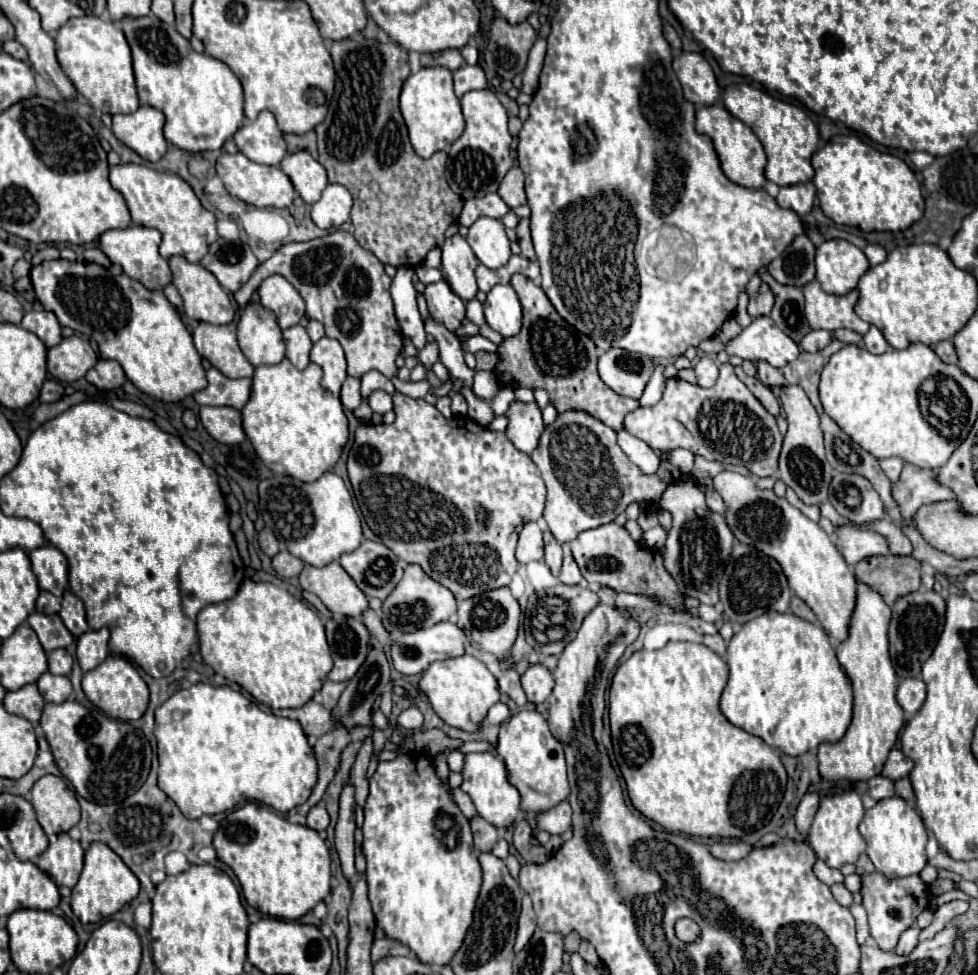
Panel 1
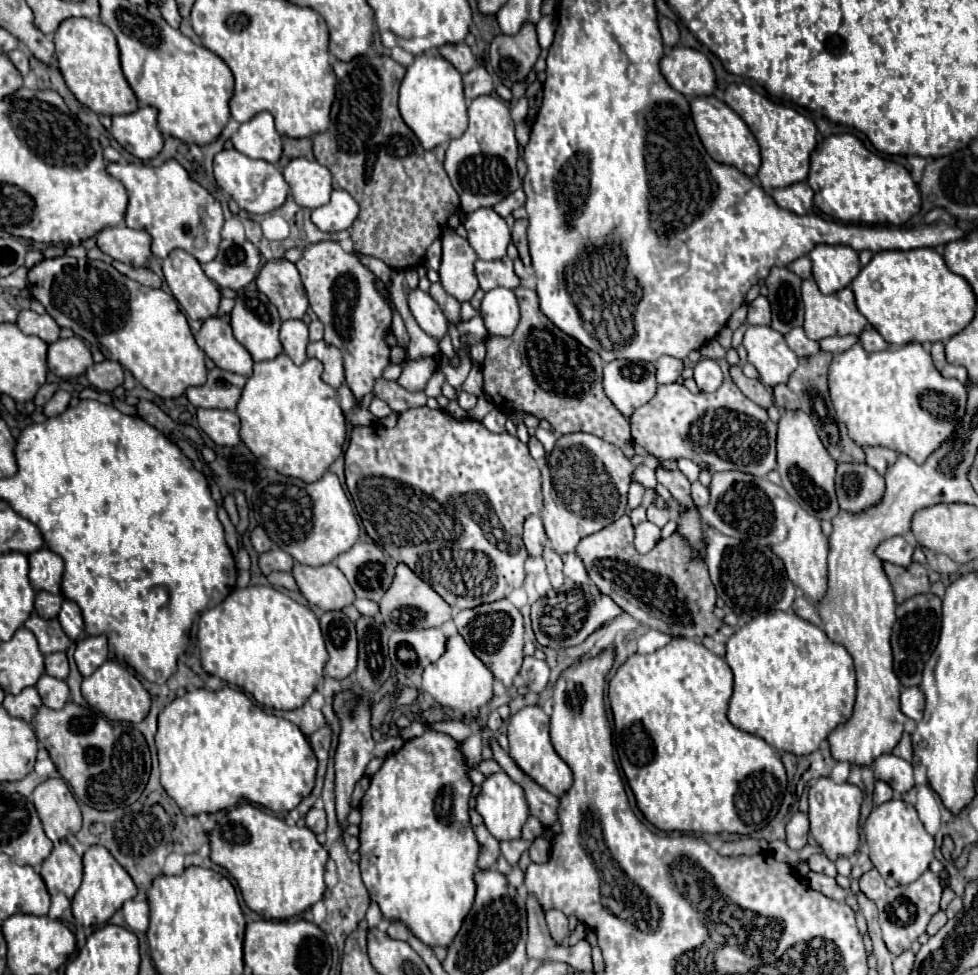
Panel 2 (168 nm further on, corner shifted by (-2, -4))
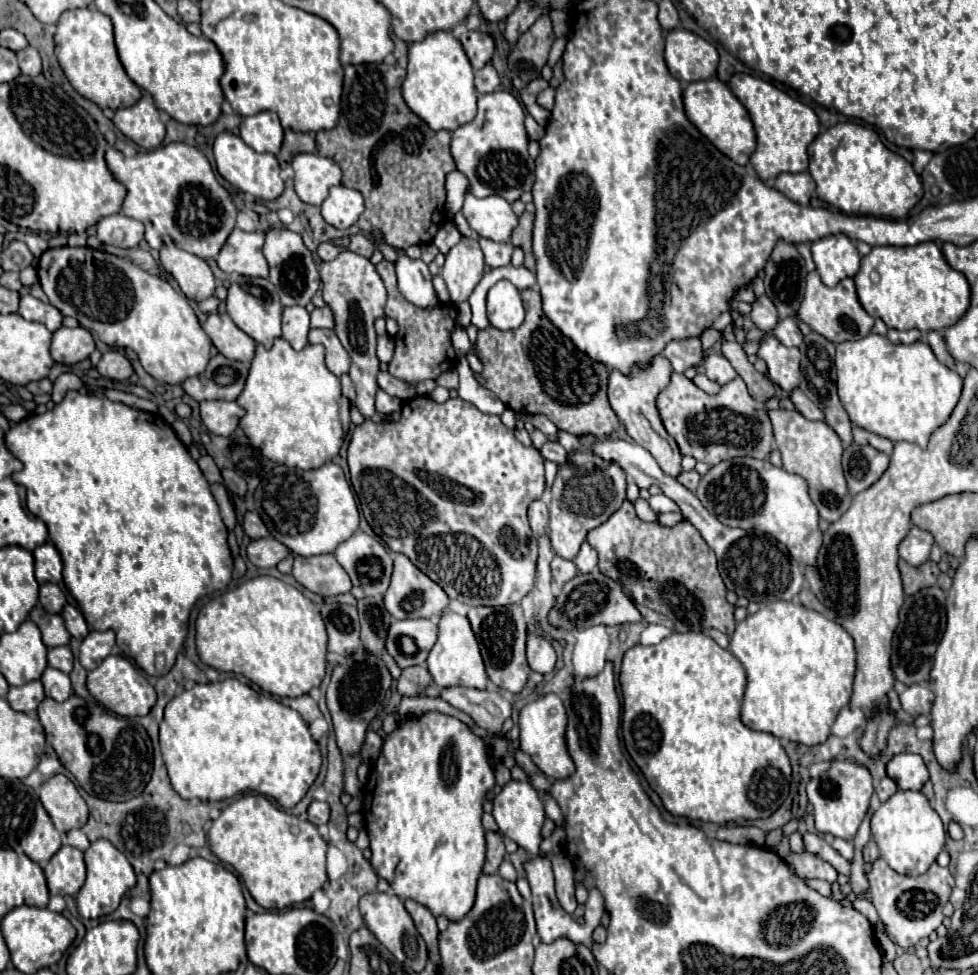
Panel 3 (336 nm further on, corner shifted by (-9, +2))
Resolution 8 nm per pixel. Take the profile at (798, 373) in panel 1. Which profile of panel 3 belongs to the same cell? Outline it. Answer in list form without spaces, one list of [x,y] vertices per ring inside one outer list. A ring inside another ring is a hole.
[[[810,332],[804,336],[800,348],[802,352],[802,384],[800,384],[800,392],[804,392],[824,414],[826,414],[826,424],[840,436],[840,440],[844,442],[844,446],[852,444],[852,422],[844,410],[844,406],[840,404],[840,398],[836,394],[836,366],[834,366],[834,344],[828,342],[824,336]]]

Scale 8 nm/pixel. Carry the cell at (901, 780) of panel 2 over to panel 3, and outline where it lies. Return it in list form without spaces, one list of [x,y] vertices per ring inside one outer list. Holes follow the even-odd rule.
[[[896,754],[888,762],[886,770],[900,790],[922,790],[928,782],[926,764],[918,754]]]

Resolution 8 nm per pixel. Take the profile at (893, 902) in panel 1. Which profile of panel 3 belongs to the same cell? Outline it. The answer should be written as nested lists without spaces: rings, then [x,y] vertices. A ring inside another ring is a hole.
[[[878,858],[872,864],[872,870],[866,872],[866,878],[868,890],[860,894],[860,898],[866,898],[876,906],[880,920],[886,924],[886,932],[894,936],[896,944],[900,944],[904,950],[916,946],[922,938],[928,938],[942,924],[942,908],[954,888],[954,876],[948,868],[942,868],[934,862],[926,874],[912,878],[894,872],[882,858]]]

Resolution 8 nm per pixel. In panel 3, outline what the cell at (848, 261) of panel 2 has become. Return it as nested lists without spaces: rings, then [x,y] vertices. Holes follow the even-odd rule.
[[[832,234],[810,244],[816,270],[826,286],[836,286],[844,278],[852,278],[860,268],[860,254],[854,242],[844,234]]]

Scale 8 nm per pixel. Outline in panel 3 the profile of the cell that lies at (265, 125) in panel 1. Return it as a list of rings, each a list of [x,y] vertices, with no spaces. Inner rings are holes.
[[[258,112],[258,114],[246,116],[242,120],[240,138],[256,152],[276,154],[282,146],[284,128],[282,128],[276,112]]]

